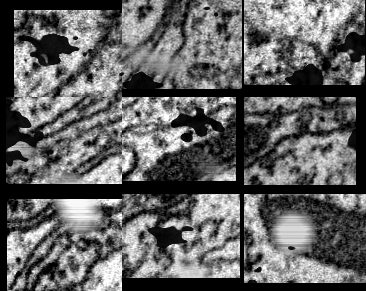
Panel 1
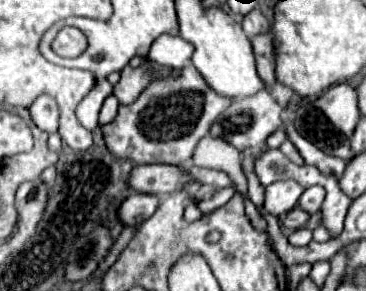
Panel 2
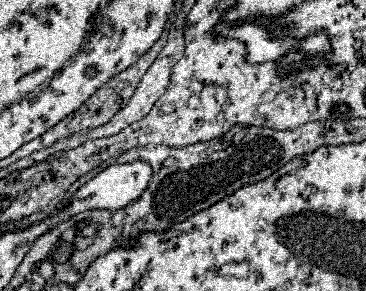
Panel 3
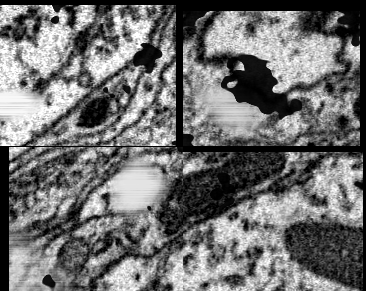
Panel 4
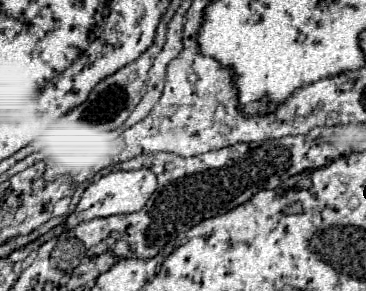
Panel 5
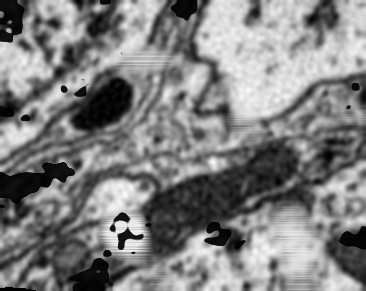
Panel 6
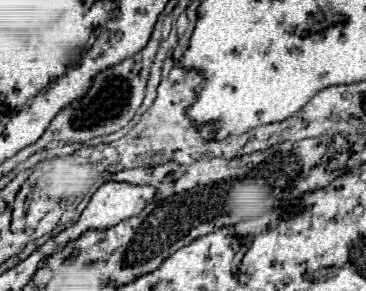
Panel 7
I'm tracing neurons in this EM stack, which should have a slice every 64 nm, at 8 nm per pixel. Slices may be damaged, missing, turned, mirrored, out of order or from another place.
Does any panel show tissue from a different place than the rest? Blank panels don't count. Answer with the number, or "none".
2

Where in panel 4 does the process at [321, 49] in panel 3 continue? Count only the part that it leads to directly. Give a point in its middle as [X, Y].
[273, 36]

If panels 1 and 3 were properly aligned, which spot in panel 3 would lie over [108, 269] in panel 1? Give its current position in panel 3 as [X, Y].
[102, 264]

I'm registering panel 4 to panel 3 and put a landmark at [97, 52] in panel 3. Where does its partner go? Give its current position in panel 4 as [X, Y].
[89, 57]

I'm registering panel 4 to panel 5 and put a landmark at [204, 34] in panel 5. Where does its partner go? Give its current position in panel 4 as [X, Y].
[198, 44]

